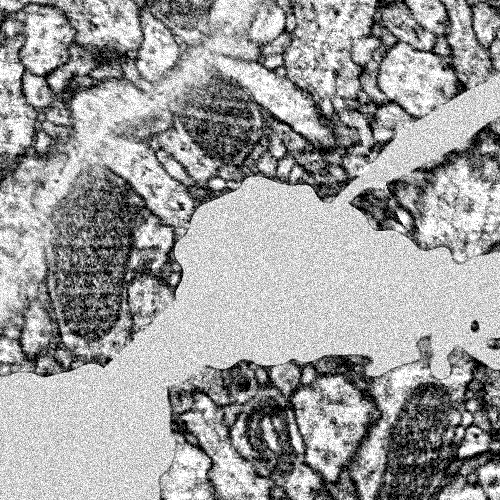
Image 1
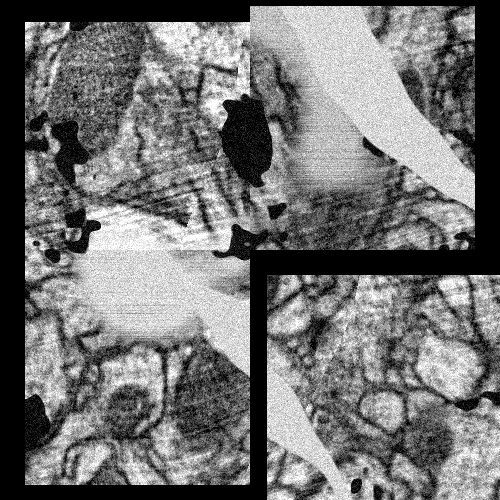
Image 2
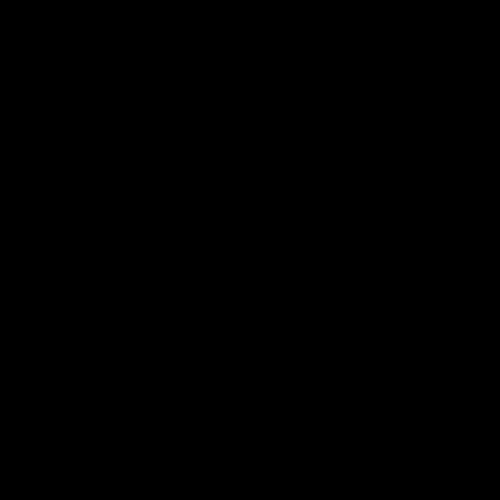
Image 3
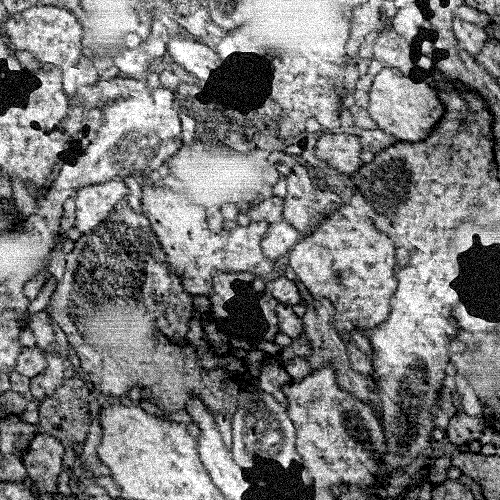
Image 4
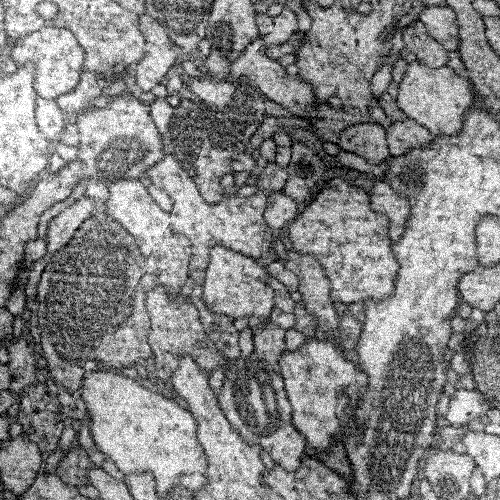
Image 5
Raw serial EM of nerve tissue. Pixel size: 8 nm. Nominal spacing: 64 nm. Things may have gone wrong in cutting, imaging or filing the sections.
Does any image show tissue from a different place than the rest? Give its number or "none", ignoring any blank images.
none

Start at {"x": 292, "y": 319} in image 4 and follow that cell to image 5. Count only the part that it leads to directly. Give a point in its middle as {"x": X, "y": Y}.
{"x": 283, "y": 301}

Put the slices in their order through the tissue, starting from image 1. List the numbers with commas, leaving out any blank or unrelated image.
1, 5, 2, 4

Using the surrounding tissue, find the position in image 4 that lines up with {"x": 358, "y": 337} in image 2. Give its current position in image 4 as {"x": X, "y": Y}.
{"x": 309, "y": 87}

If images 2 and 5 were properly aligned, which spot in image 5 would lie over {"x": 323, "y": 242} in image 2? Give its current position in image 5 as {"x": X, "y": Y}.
{"x": 374, "y": 465}

